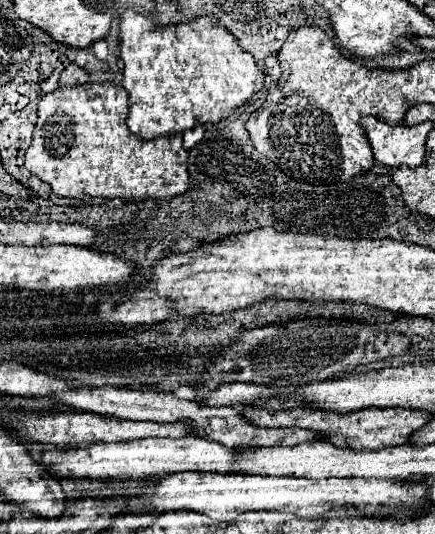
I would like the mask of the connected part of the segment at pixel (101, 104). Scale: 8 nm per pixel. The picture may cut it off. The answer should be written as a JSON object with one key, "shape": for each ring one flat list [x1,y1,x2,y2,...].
{"shape":[[87,83,81,87,61,87,53,93,47,93,37,103,37,125,33,133,31,147,25,155,25,167,51,185,55,195,73,197,73,199,169,199,183,195,187,191,189,175,187,175,187,151,181,145,181,135,157,137,151,141,141,141,127,129,127,113,129,113,129,95,121,85,113,83]]}

